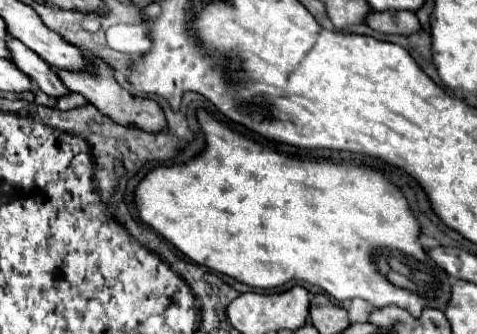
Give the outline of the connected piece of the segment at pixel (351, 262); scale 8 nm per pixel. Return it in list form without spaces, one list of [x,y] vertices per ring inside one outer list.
[[[204,109],[196,111],[196,119],[198,119],[198,125],[200,125],[200,129],[204,133],[204,141],[206,141],[202,153],[184,161],[184,163],[152,167],[146,173],[146,177],[140,179],[140,183],[136,185],[136,191],[134,191],[134,205],[136,205],[138,217],[142,219],[142,223],[146,223],[154,231],[158,231],[166,241],[170,241],[188,259],[192,259],[198,265],[210,267],[212,271],[224,273],[224,275],[228,275],[240,283],[246,283],[250,287],[258,287],[258,289],[280,287],[288,281],[308,281],[312,285],[318,285],[320,289],[324,289],[328,295],[332,295],[338,301],[362,297],[368,303],[372,303],[376,309],[382,309],[386,305],[398,305],[398,307],[404,307],[406,311],[410,311],[412,315],[420,315],[420,311],[424,307],[438,307],[440,311],[444,311],[444,303],[448,299],[452,279],[440,267],[434,267],[434,261],[424,253],[422,245],[418,243],[418,233],[420,233],[418,221],[414,219],[414,215],[412,215],[406,199],[402,197],[400,189],[394,187],[380,171],[352,167],[352,165],[334,165],[334,163],[310,163],[310,161],[297,161],[296,163],[296,159],[290,159],[294,157],[287,157],[287,154],[269,145],[264,147],[259,142],[216,120]]]

